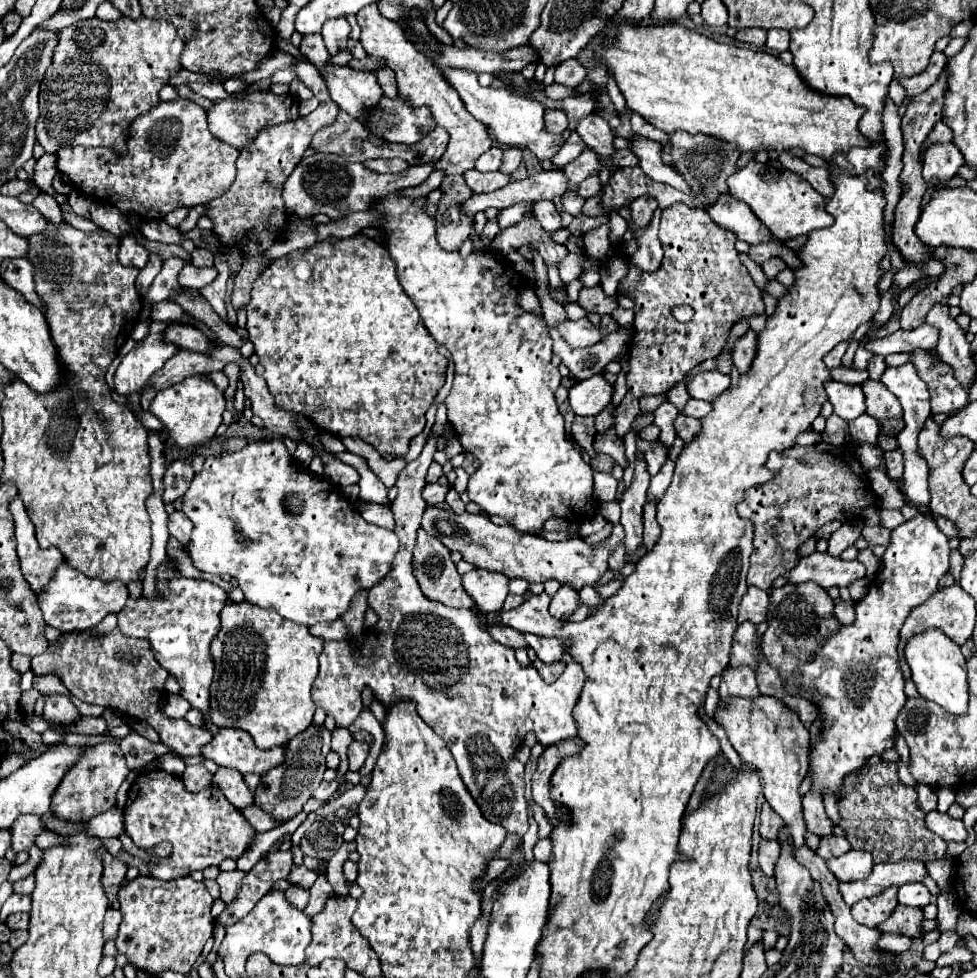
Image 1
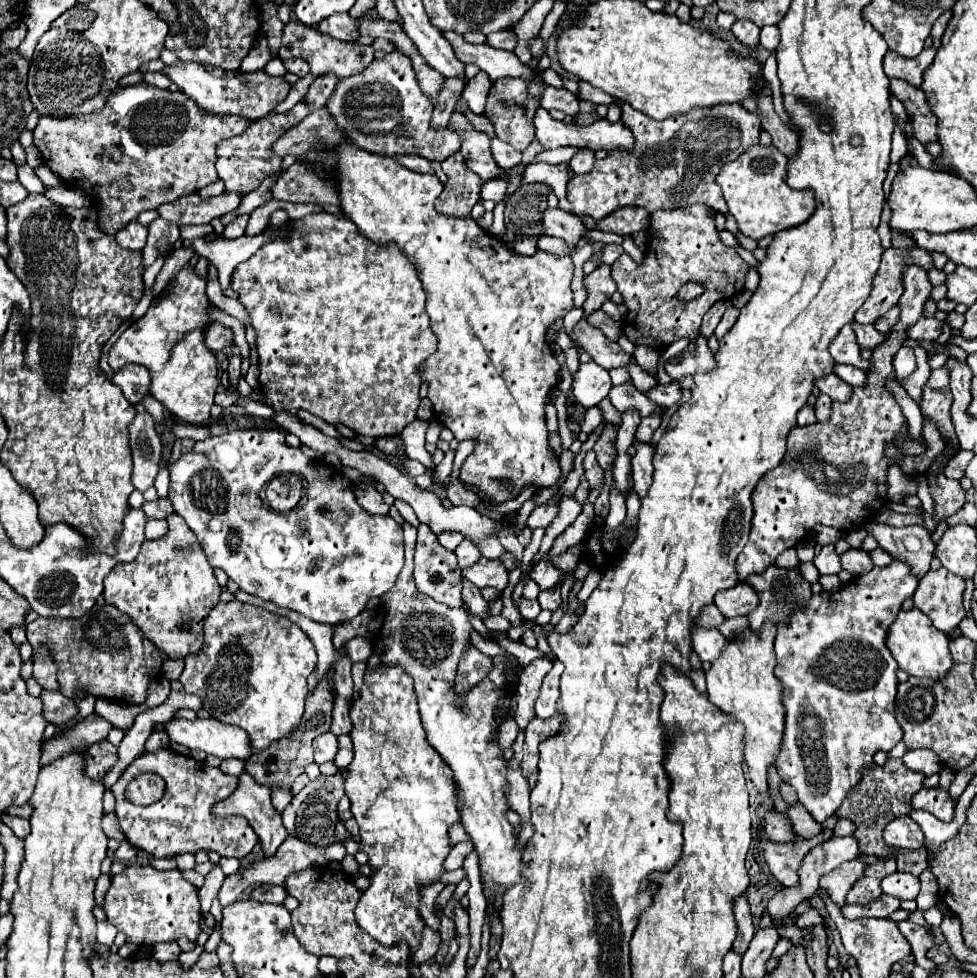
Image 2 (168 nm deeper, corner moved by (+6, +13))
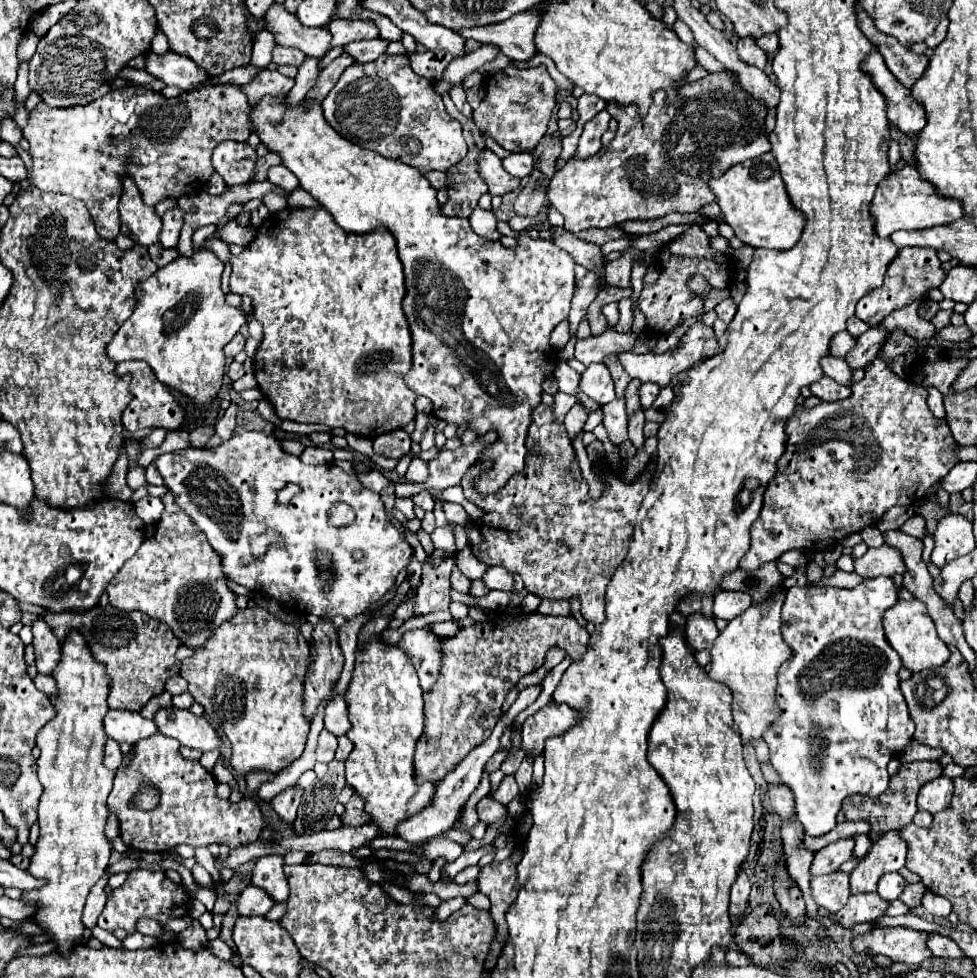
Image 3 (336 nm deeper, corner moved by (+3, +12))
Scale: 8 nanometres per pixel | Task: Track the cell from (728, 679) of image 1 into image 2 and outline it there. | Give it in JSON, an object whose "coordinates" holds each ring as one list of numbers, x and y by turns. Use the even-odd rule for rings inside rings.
{"coordinates":[[697,627,693,631,693,649,703,663,713,663,715,659,719,659,725,647,727,647,727,639,717,629]]}

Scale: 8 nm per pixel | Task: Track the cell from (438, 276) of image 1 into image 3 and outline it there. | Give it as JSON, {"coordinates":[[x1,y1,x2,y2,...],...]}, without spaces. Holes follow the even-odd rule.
{"coordinates":[[266,96,266,98,262,98,258,102,258,106,252,106,250,120,252,120,252,130,260,136,260,142,270,152,276,152,282,158,282,166,286,166,290,172,296,174,296,178,300,180,300,188,306,190,308,194,312,194,320,202,320,206,326,208,332,214,334,222,340,228,344,228,346,232,354,232,354,234,366,234,366,232,372,232,374,228,384,226,384,228,388,228,394,234,396,244,398,244,398,258,402,262,404,282,406,282,406,294,404,294,404,300,402,300,402,310,406,314,406,320,408,320,408,326,410,326,410,336,412,336,412,368,406,374,406,386,410,386,410,390,414,394,430,398,430,402,434,406,434,416,436,418,440,418,444,422,452,422,456,426,468,424,468,428,478,432,478,436,482,436,482,434,486,434,490,430,498,432,498,436,500,436,498,442,488,446,484,450,484,454,482,454,484,458,494,460,494,465,489,472,484,472,475,479,475,489,479,493,489,495,498,492,514,474,524,470,524,460,528,456,528,448,526,448,524,440,526,440,528,426,530,426,530,414,540,404,542,382,546,380,546,376,554,374,556,364,558,364,556,350,550,346,550,334,552,334,552,330,562,320,568,318,568,312,570,312,570,302,572,302,574,288,576,288,576,284,574,284,574,266,576,266,574,260,570,258,570,254,566,254,564,250,560,250,552,242,548,242,548,240,532,240,526,232,518,234,516,248,506,248,500,242,492,242,492,240,486,240,486,238,478,236,470,228,468,218,448,218,448,216,444,216,440,212,440,208,438,208,434,188,430,186,430,182,416,168,406,166,402,162,388,160,384,156,378,156,378,152,360,148,358,144,352,144,350,140,346,140,340,134,336,134,336,130,326,122,326,118,322,114,320,102,310,102,310,98,304,98,296,106,290,106,286,102,286,96,284,98,270,98,270,96]]}

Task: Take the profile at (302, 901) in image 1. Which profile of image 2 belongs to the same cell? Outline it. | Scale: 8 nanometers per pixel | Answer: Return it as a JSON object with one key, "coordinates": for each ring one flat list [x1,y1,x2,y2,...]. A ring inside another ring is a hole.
{"coordinates":[[261,885,253,891,255,901,267,901,267,903,283,903,287,899,287,889,285,885]]}

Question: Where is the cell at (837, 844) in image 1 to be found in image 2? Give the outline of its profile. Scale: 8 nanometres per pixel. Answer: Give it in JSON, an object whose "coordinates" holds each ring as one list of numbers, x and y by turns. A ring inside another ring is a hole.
{"coordinates":[[791,805,789,807,789,819,793,823,793,831,807,839,807,837,817,837,819,833,823,833,823,825,819,825,811,813,807,813,807,809,803,809,803,805]]}

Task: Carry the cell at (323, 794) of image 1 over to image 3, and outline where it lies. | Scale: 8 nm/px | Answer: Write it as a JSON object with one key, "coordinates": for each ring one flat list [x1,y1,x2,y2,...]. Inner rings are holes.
{"coordinates":[[286,788,284,792,280,792,274,800,272,800,272,808,276,810,276,814,286,820,288,824,294,822,296,818,296,812,298,812,298,804,300,804,300,796,302,796,302,790,298,788]]}

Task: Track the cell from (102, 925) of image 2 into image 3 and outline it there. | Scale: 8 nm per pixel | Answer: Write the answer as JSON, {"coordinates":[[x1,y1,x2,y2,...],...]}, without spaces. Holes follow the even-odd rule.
{"coordinates":[[106,874,93,886,87,897,84,907,84,916,82,916,86,928,94,928,94,926,96,926,96,920,98,920,100,913,105,907,107,893,105,893,104,888,108,884,108,879,110,877,105,875]]}

